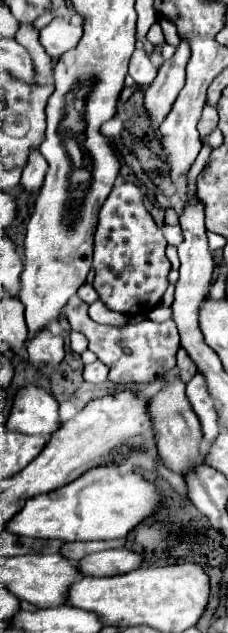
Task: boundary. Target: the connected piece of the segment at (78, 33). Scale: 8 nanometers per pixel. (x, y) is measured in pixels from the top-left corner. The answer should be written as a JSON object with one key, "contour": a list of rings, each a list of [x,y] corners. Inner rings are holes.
{"contour":[[[54,18],[48,26],[40,30],[40,42],[52,58],[58,58],[66,50],[74,48],[80,38],[82,38],[82,26],[70,24],[70,20],[66,18]]]}

